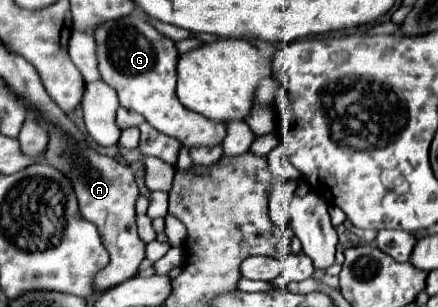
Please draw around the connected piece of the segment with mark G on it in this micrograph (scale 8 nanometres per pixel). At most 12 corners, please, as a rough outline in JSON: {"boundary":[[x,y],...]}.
{"boundary":[[138,17],[96,29],[120,105],[182,141],[216,147],[226,123],[176,97],[174,41]]}

